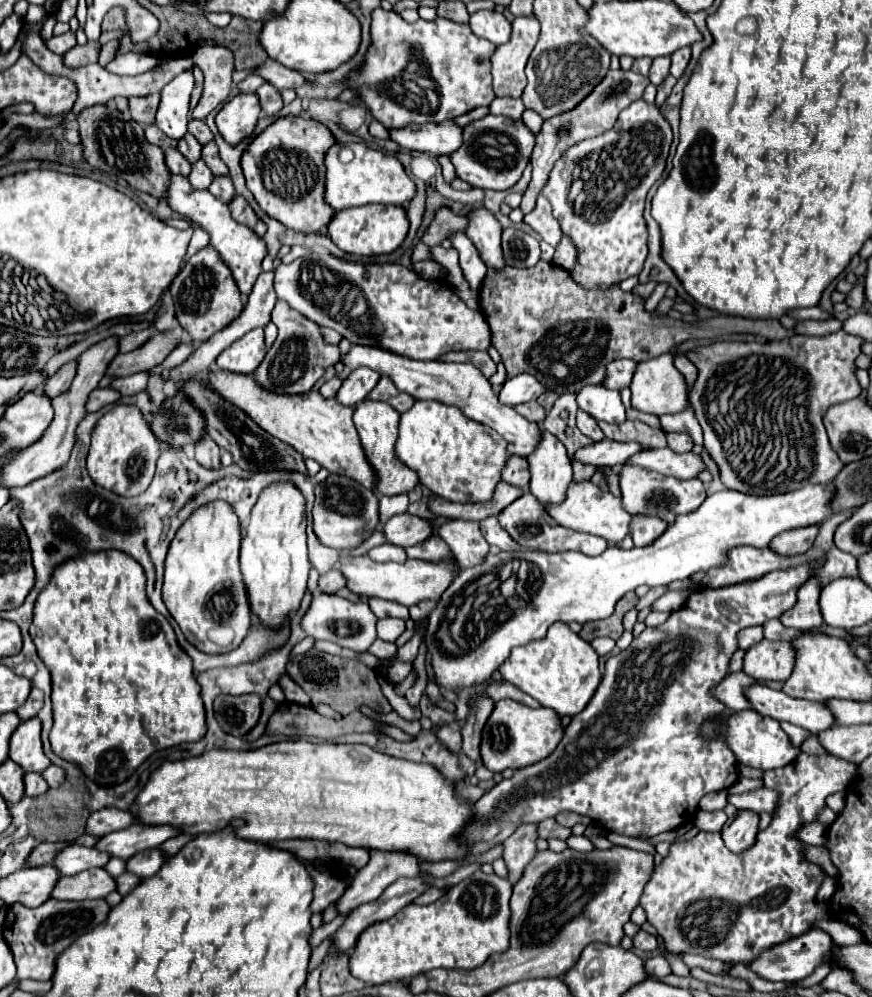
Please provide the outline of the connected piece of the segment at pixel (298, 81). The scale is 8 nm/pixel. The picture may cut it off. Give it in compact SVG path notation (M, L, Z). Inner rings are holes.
M267 59L259 71L257 71L261 77L265 77L273 87L277 89L283 89L283 87L291 87L291 89L297 89L297 87L303 87L307 85L307 79L293 71L293 69L285 69L281 63L273 61L273 59Z

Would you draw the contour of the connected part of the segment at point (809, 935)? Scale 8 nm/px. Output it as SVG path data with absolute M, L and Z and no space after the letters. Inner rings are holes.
M813 929L807 931L805 935L799 935L797 939L789 939L781 945L767 949L757 961L751 963L751 969L769 981L801 981L809 977L825 961L825 955L831 951L831 947L833 947L831 935L821 929Z

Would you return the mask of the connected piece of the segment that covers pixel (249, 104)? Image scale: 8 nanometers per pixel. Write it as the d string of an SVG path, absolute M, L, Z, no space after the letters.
M241 93L223 105L223 109L215 117L215 123L221 137L225 137L227 143L237 145L253 135L259 113L259 97Z

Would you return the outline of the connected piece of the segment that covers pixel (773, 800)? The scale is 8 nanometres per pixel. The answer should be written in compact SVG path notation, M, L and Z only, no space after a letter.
M763 787L743 795L729 795L729 803L733 803L737 809L749 809L755 813L767 811L771 815L773 809L777 807L777 791Z

